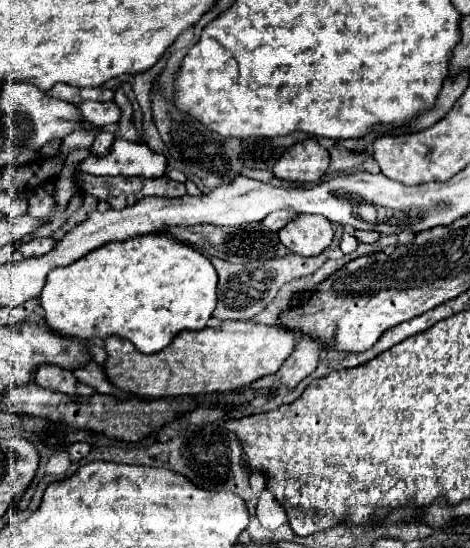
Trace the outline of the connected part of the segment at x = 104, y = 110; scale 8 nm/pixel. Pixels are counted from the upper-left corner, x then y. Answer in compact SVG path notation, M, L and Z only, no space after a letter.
M83 102L79 104L79 110L83 120L95 126L115 124L121 118L121 110L115 102Z

